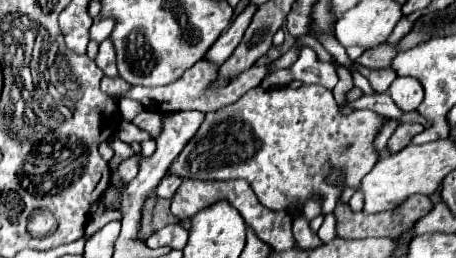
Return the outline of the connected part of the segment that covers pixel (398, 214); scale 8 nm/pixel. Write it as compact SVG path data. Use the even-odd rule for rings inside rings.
M411 196L399 208L379 214L353 212L349 204L337 202L337 210L333 210L337 220L337 236L339 238L393 238L399 240L401 234L409 232L417 220L421 220L433 208L427 196Z

